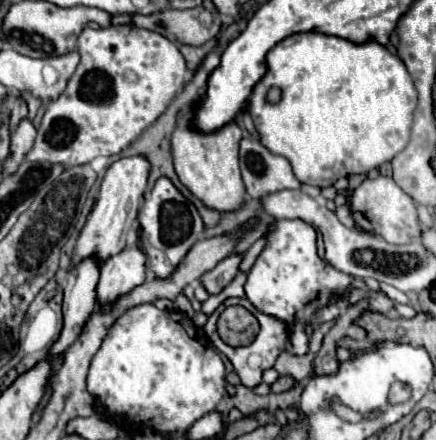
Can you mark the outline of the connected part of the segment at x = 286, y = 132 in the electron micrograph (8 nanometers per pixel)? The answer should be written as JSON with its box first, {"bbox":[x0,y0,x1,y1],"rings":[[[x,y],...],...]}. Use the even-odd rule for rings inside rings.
{"bbox":[249,31,417,187],"rings":[[[316,31],[302,32],[287,39],[283,39],[281,43],[277,43],[269,53],[267,53],[267,65],[269,65],[269,71],[267,75],[255,85],[253,93],[251,93],[251,99],[249,99],[249,115],[253,117],[253,123],[259,131],[259,137],[261,137],[261,143],[275,155],[283,155],[291,161],[293,165],[293,173],[295,177],[301,181],[301,183],[307,183],[307,185],[315,185],[315,187],[329,187],[333,185],[339,177],[349,177],[353,173],[369,173],[371,169],[377,169],[379,165],[383,165],[385,161],[391,161],[399,151],[405,149],[405,145],[409,143],[409,135],[411,135],[411,125],[413,125],[413,111],[417,107],[417,91],[413,87],[413,81],[411,81],[411,75],[407,73],[403,61],[399,61],[399,57],[391,55],[387,51],[387,47],[379,45],[379,43],[365,43],[365,45],[357,45],[357,43],[351,43],[347,39],[335,37],[332,35],[325,35]],[[271,87],[279,87],[281,89],[281,101],[279,103],[269,103],[267,101],[267,91]]]}

